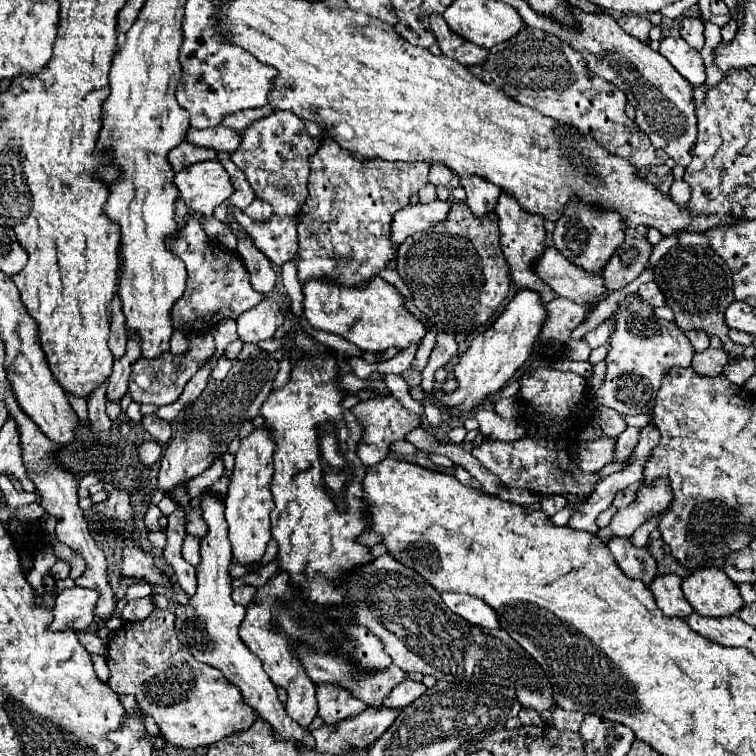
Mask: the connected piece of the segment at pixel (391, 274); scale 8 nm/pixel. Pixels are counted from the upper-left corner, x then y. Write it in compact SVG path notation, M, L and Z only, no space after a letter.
M384 269L380 271L379 276L388 281L390 284L394 285L401 294L411 298L408 288L406 287L406 285L404 285L404 283L402 283L402 280L400 279L400 276L398 275L396 270Z

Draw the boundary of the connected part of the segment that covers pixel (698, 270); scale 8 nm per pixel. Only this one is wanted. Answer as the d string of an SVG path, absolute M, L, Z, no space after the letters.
M678 243L676 251L674 249L668 251L664 261L658 261L654 281L662 289L666 297L666 305L674 311L674 321L682 331L704 329L708 335L720 337L724 341L724 351L728 353L728 357L740 355L745 350L745 346L737 345L728 339L728 325L724 321L724 311L726 305L730 305L730 301L734 299L732 275L722 258L711 248Z

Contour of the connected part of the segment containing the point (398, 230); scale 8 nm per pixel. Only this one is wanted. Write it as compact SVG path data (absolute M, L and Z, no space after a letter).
M432 201L426 205L424 203L406 205L394 215L394 221L390 225L390 239L394 241L394 245L404 243L406 237L446 219L448 209L450 209L448 201Z

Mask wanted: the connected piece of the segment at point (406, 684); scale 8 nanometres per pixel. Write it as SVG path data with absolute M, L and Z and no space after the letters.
M402 681L398 683L390 695L384 699L384 705L390 709L404 709L406 705L410 705L414 699L418 699L422 693L426 691L424 683L416 683L416 681Z

